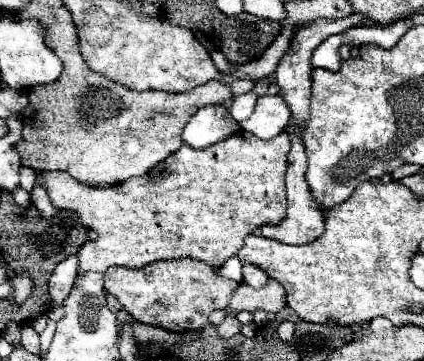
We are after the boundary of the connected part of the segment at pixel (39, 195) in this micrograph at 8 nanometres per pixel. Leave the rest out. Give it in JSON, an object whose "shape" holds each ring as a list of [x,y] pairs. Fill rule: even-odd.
{"shape":[[[37,172],[36,176],[37,178],[33,186],[33,190],[31,190],[31,200],[33,200],[33,204],[37,206],[37,210],[41,212],[41,216],[51,218],[51,216],[55,216],[55,214],[57,214],[57,208],[51,204],[44,184],[40,179],[39,172]]]}

